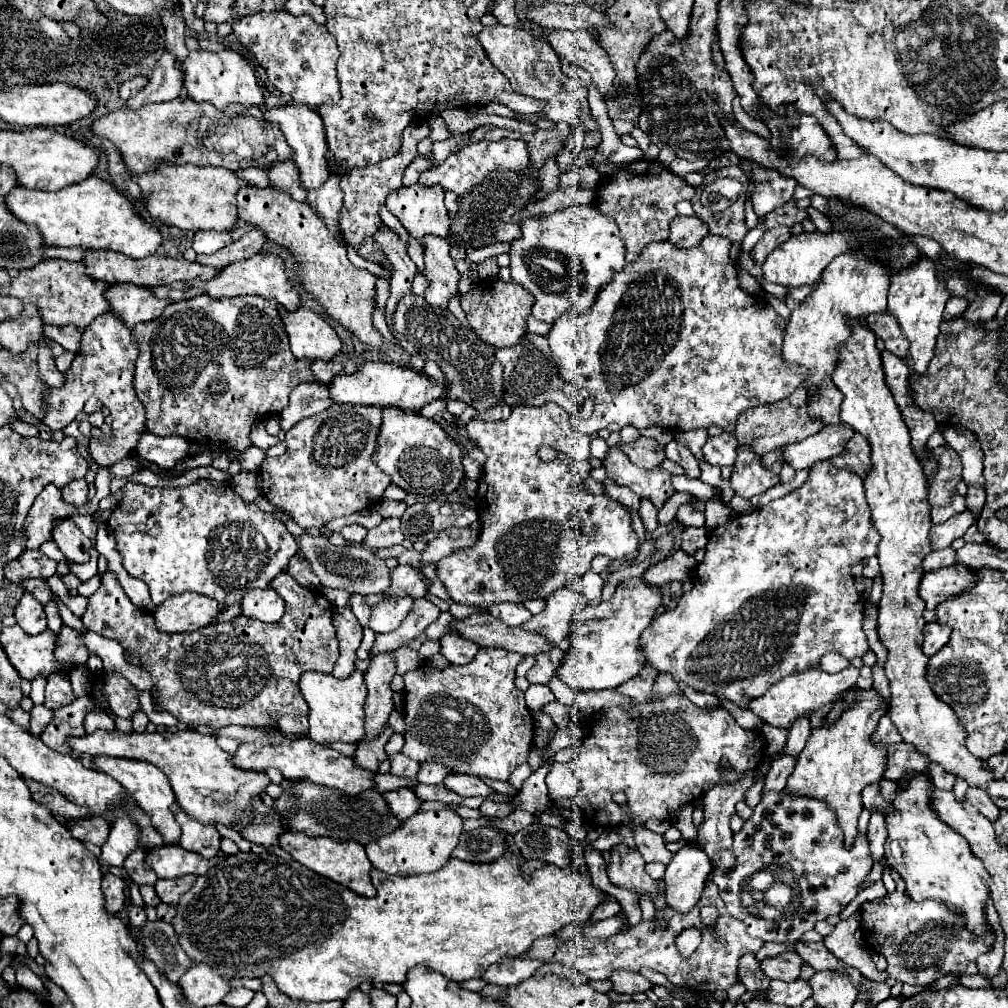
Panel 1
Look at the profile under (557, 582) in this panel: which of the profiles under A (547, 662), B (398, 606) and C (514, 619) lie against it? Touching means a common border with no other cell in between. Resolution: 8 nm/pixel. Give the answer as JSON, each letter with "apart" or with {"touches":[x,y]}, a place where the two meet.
{"A":"apart","B":"apart","C":{"touches":[508,601]}}

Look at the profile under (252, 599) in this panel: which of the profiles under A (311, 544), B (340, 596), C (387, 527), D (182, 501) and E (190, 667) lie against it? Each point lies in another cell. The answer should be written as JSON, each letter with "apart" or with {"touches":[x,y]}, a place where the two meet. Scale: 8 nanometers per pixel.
{"A":"apart","B":"apart","C":"apart","D":{"touches":[251,590]},"E":{"touches":[271,622]}}

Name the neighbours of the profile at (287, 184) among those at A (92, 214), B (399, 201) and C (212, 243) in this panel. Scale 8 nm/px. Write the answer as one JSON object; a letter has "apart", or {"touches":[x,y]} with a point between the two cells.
{"A":"apart","B":"apart","C":"apart"}

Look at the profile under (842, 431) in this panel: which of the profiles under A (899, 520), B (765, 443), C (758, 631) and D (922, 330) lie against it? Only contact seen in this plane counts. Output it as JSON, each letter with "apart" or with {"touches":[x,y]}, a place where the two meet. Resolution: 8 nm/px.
{"A":{"touches":[848,425]},"B":{"touches":[803,438]},"C":{"touches":[820,461]},"D":"apart"}

